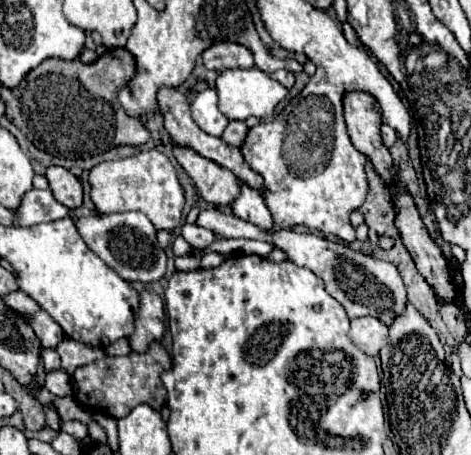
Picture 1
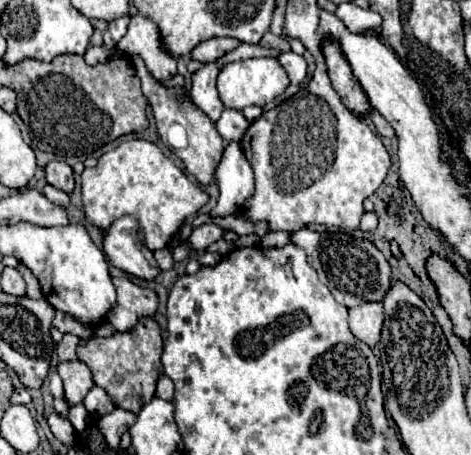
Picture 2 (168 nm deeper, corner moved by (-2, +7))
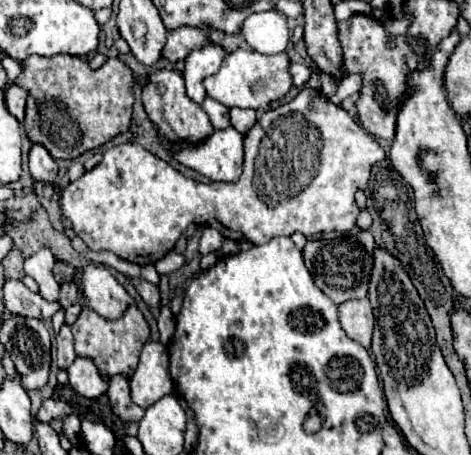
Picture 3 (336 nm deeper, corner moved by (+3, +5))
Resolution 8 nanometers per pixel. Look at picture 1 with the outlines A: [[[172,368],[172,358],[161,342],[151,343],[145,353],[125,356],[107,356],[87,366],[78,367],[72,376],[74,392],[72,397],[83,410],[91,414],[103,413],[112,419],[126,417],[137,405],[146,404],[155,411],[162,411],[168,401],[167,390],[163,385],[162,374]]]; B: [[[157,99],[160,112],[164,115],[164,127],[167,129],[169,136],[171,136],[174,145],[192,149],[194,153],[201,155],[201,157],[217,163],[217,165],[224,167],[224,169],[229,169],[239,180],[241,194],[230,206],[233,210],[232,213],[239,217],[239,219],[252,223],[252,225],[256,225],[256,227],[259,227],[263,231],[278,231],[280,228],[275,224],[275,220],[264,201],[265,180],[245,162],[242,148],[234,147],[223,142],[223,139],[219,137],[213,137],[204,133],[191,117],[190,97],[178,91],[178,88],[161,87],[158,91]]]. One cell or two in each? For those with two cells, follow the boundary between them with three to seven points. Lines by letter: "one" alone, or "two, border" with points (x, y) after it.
A: one
B: two, border (240, 184), (247, 184), (263, 196)

